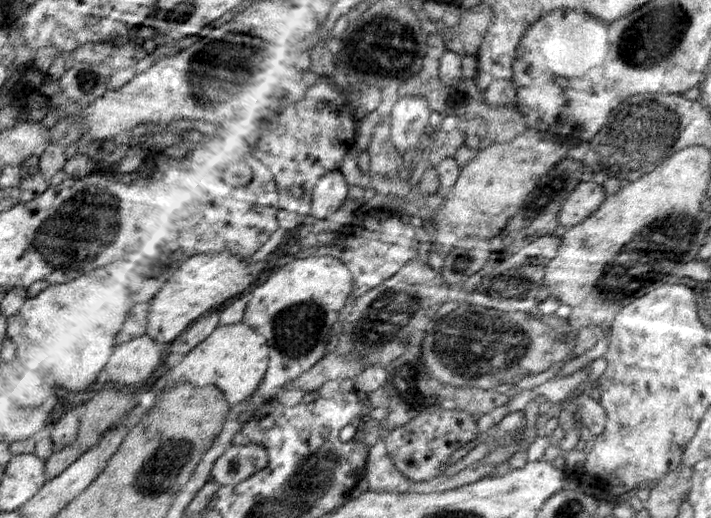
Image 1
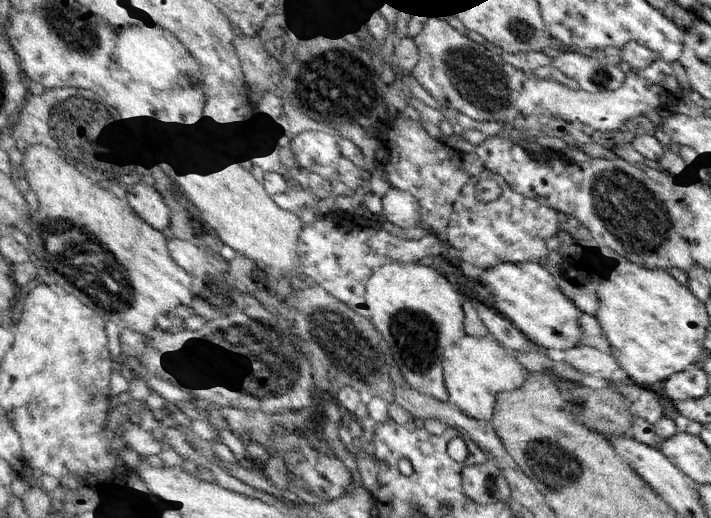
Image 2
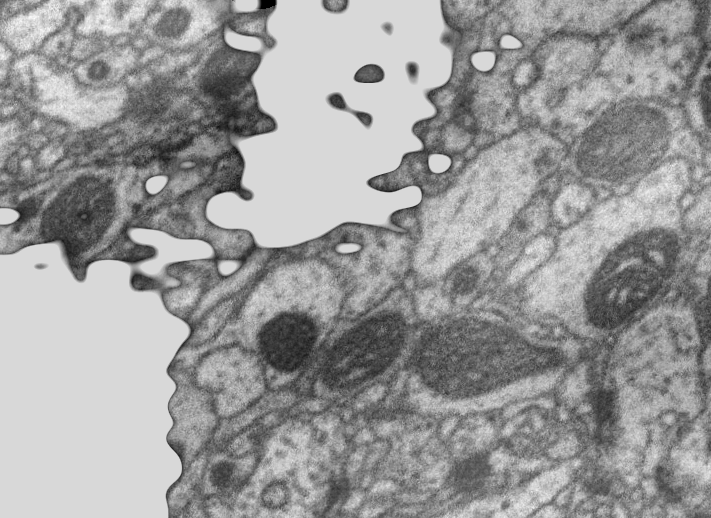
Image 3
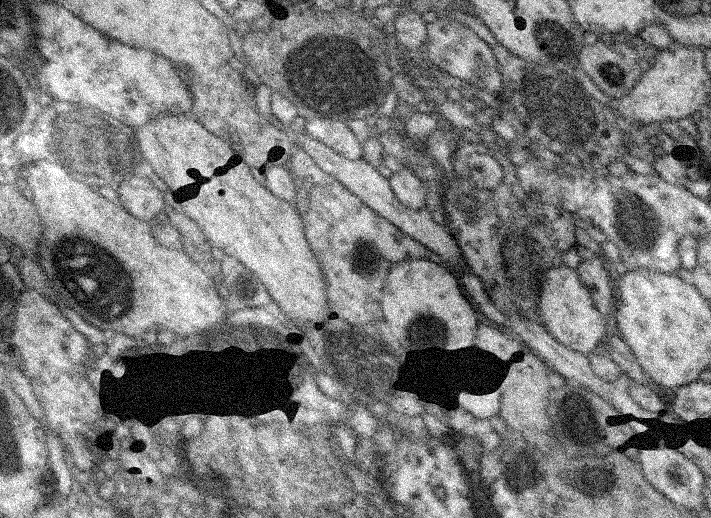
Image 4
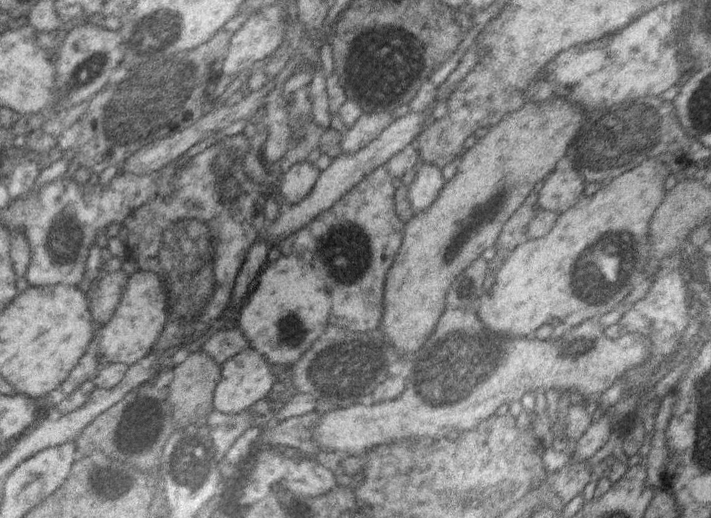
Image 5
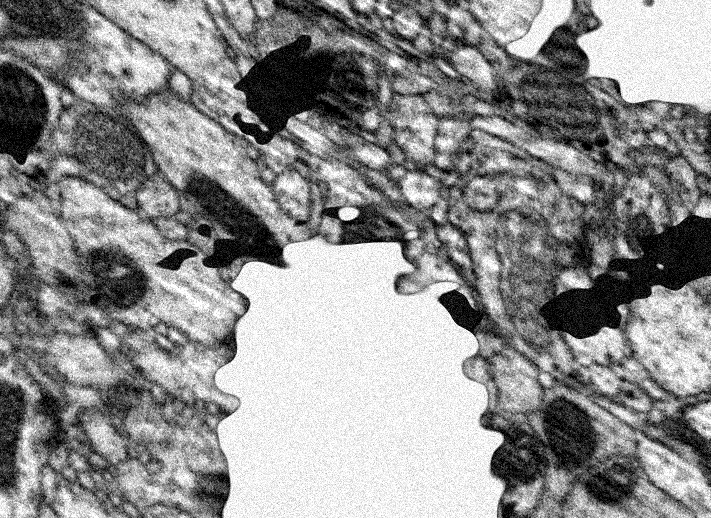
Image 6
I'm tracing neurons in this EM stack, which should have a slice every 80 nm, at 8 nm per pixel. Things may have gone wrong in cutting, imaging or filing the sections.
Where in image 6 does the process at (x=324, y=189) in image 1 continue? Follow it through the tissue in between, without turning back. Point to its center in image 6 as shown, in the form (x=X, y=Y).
(x=418, y=191)

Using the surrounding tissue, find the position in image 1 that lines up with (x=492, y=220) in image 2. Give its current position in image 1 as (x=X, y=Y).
(x=236, y=210)

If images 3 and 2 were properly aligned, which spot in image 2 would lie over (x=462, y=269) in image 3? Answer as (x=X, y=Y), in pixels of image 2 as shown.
(x=261, y=274)

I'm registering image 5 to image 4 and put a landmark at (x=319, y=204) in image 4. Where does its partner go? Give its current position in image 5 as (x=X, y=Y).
(x=389, y=203)

